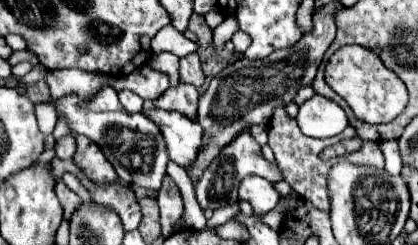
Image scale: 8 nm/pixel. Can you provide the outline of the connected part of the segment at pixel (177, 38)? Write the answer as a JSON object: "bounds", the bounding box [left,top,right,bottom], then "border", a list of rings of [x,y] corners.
{"bounds":[151,26,199,58],"border":[[[165,26],[163,30],[157,32],[157,36],[153,38],[151,42],[151,48],[155,54],[161,54],[161,52],[171,52],[175,54],[177,58],[183,58],[187,54],[195,54],[199,48],[187,40],[181,32],[177,32],[173,26]]]}

